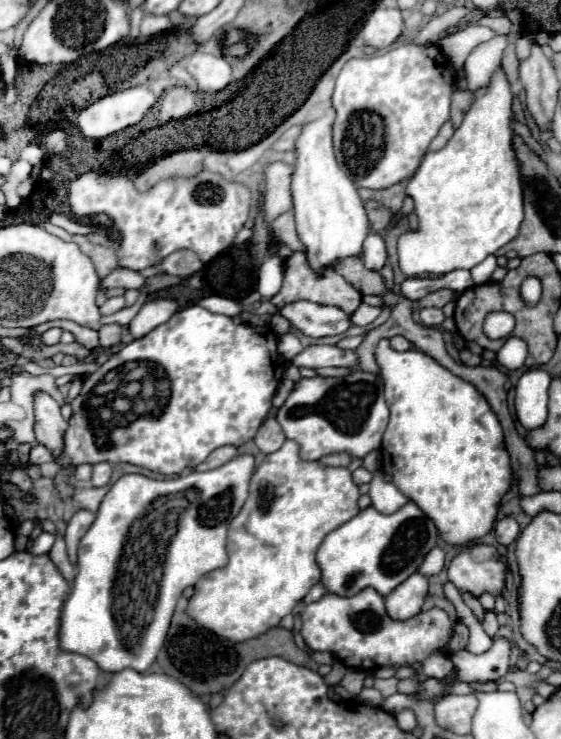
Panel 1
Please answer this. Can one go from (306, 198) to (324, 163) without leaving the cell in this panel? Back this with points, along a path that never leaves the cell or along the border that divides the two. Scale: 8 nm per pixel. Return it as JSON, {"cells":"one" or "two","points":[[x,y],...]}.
{"cells":"one","points":[[323,183]]}

